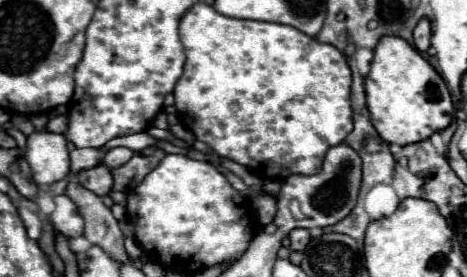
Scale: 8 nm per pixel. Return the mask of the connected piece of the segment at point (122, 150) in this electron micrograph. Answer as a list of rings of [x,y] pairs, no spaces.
[[[113,147],[105,153],[105,165],[109,167],[119,167],[123,163],[127,163],[133,157],[133,151],[127,147]]]

